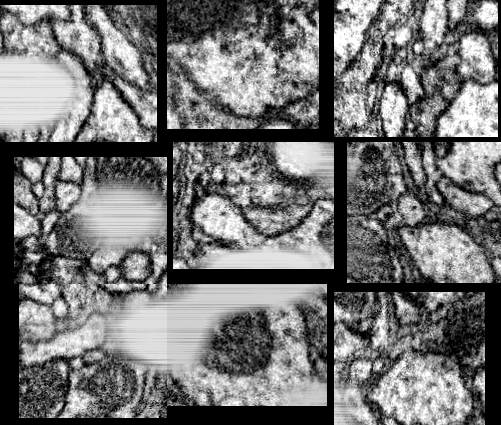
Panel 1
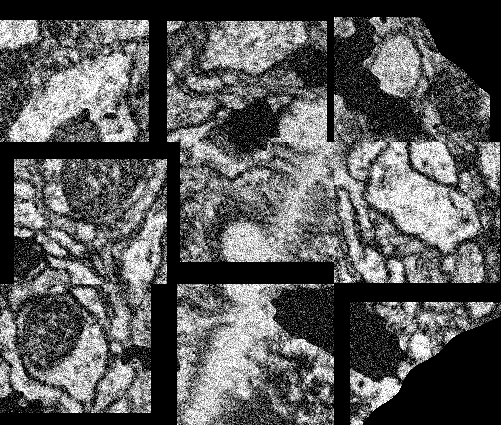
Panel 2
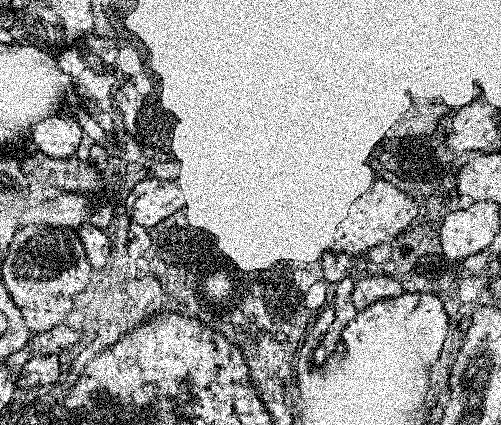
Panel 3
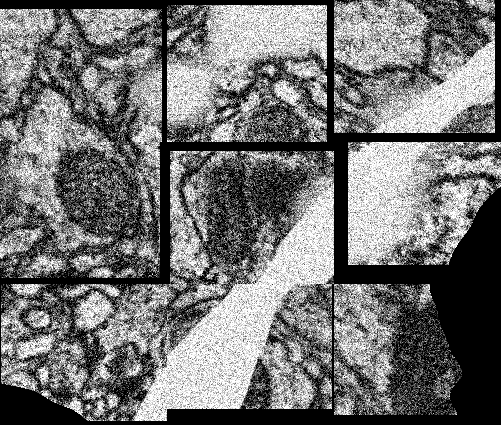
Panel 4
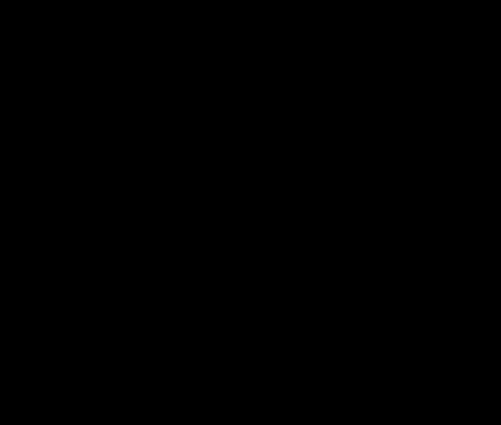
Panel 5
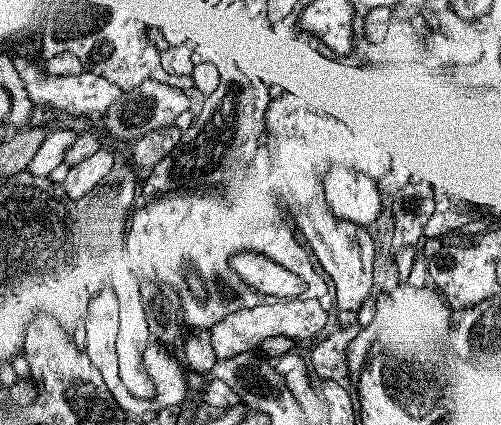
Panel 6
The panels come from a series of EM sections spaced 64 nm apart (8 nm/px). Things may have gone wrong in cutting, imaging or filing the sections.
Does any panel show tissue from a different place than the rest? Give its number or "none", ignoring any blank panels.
6

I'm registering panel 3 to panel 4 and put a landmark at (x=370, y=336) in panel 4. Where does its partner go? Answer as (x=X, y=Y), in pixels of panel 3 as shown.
(x=117, y=383)

